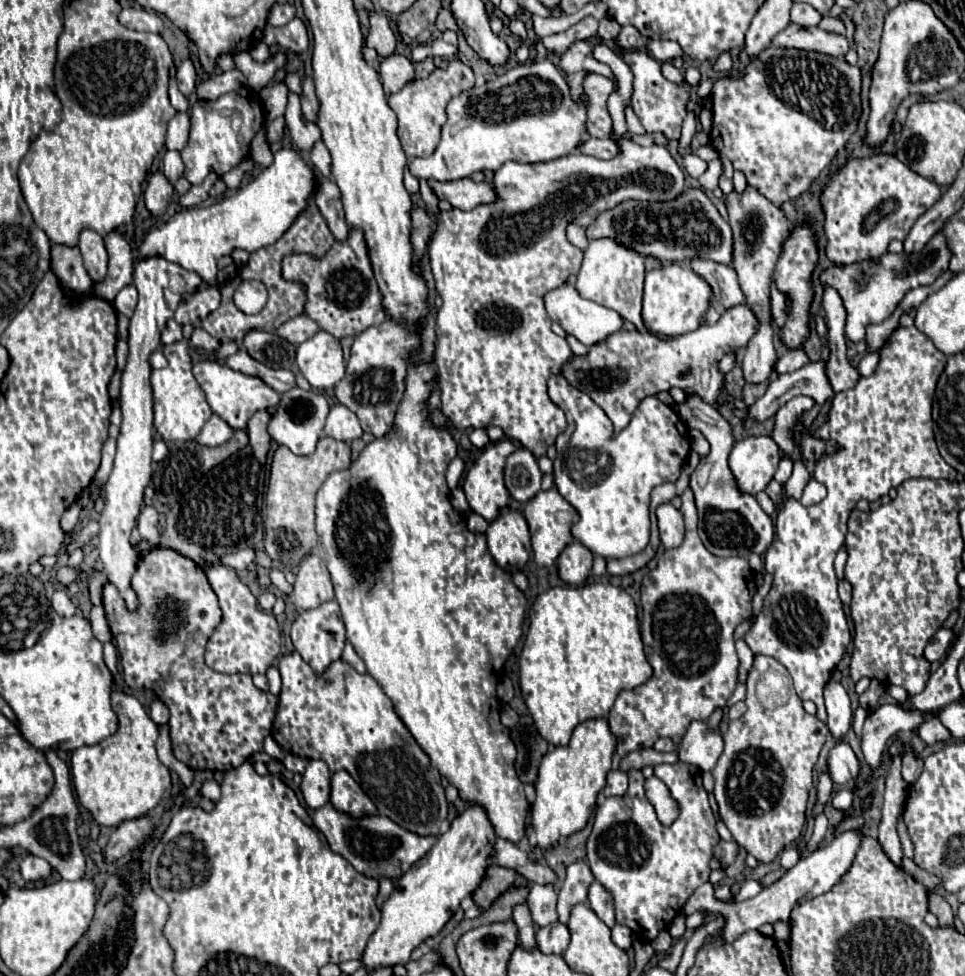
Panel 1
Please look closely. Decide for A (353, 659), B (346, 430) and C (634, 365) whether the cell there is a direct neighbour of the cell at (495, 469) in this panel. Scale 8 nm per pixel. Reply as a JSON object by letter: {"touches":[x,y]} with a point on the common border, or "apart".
{"A":"apart","B":"apart","C":"apart"}

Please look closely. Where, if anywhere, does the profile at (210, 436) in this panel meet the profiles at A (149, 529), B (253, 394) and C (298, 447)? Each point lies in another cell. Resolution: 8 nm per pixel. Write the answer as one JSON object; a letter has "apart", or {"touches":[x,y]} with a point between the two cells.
{"A":"apart","B":{"touches":[224,421]},"C":"apart"}

